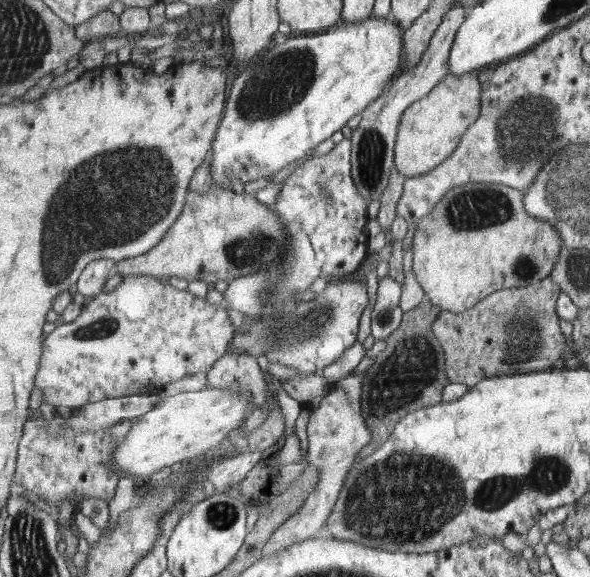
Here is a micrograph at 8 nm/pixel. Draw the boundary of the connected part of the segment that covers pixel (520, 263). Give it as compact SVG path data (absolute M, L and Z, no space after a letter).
M467 183L449 191L449 193L444 195L443 199L437 203L435 209L431 211L431 214L416 223L412 246L414 273L419 283L421 283L428 299L430 299L434 305L441 308L442 312L452 312L453 314L461 314L468 309L475 308L481 300L484 300L492 293L502 290L503 288L527 286L550 275L552 267L557 261L557 255L563 248L561 247L559 232L557 232L549 222L545 222L545 220L539 218L533 218L533 216L529 216L529 213L525 211L523 191L501 183Z

